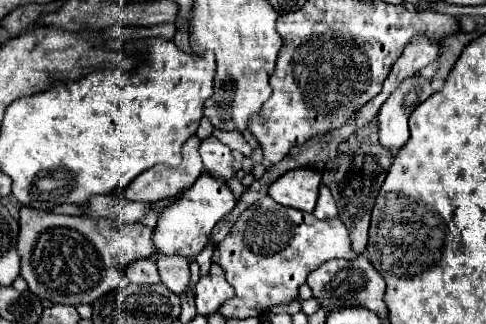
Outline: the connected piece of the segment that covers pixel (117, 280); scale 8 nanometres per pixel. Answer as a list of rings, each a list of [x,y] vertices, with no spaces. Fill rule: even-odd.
[[[23,207],[19,213],[19,237],[17,251],[21,257],[21,277],[27,281],[29,291],[41,299],[49,299],[51,303],[65,305],[81,305],[93,303],[103,293],[125,287],[125,267],[129,261],[153,255],[153,229],[139,223],[115,223],[111,219],[89,219],[89,217],[71,217],[71,215],[55,215],[49,211],[37,211],[31,207]]]

